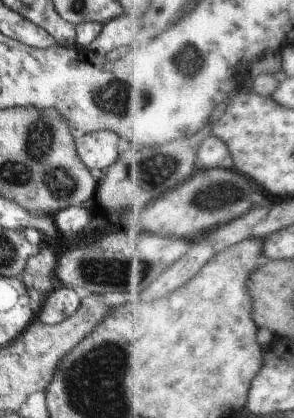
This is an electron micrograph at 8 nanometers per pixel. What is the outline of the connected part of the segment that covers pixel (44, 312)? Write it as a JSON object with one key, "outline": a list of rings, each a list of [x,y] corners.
{"outline":[[[56,285],[41,301],[39,312],[33,316],[40,324],[56,324],[69,317],[79,307],[79,298],[71,288]]]}

